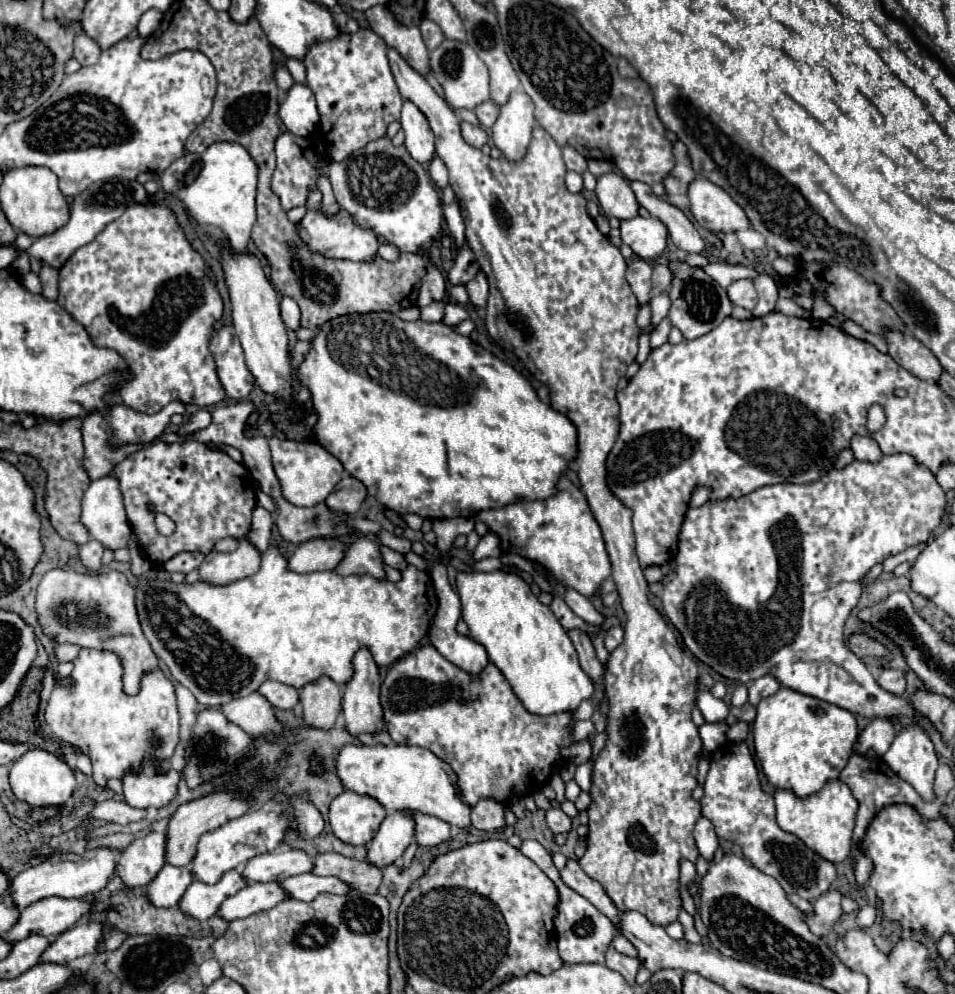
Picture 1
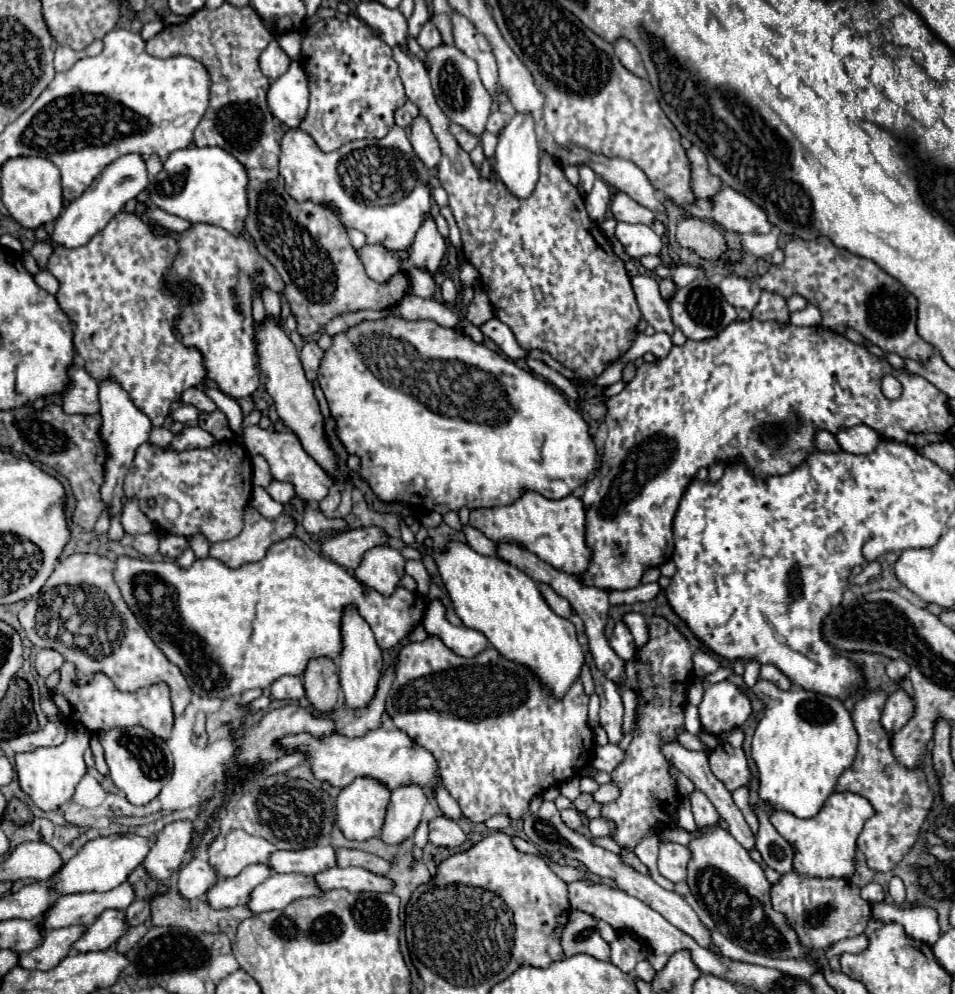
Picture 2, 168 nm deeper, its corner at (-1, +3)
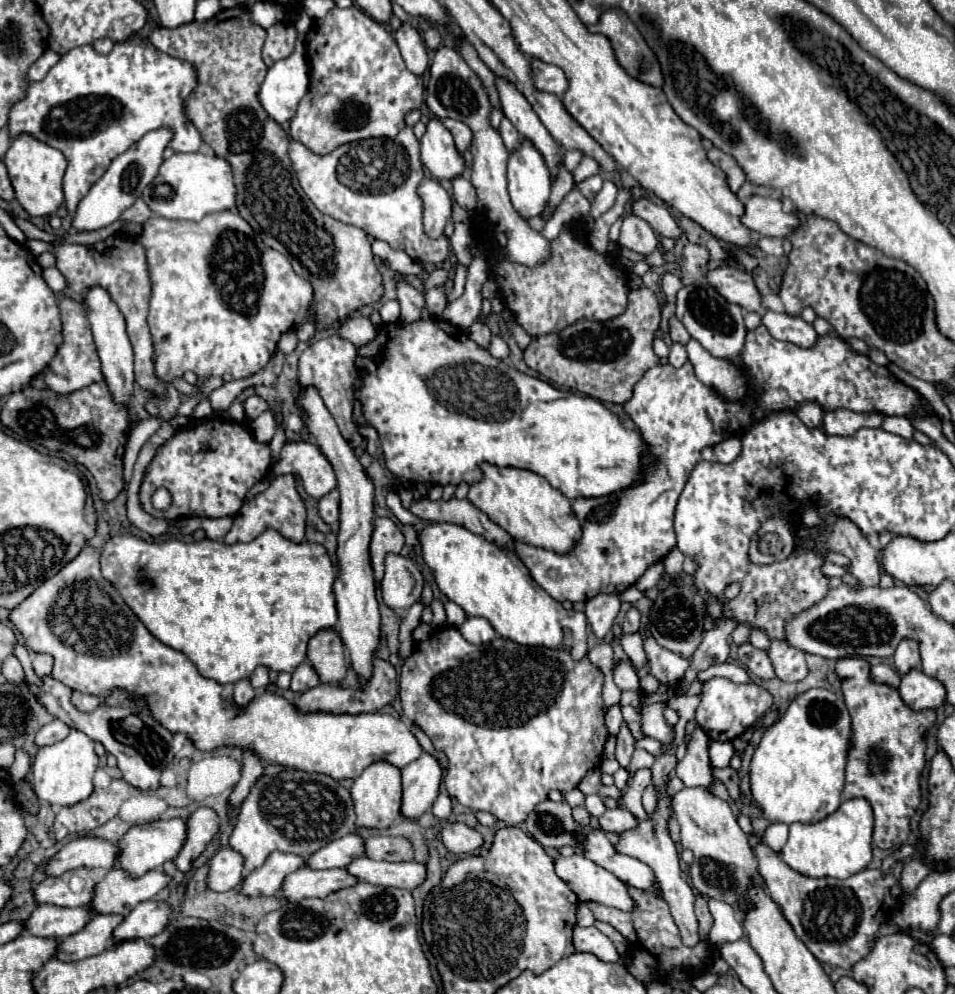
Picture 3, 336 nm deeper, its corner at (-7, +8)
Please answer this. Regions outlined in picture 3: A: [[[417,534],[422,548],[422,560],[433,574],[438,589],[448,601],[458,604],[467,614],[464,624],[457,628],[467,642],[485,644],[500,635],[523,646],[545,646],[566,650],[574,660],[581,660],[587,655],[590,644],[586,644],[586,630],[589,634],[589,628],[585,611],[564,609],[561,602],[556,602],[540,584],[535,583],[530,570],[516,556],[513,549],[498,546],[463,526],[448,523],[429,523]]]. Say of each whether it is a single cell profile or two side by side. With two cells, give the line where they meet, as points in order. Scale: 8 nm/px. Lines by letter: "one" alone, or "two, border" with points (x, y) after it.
A: two, border (467, 616), (477, 615), (483, 617), (497, 634)

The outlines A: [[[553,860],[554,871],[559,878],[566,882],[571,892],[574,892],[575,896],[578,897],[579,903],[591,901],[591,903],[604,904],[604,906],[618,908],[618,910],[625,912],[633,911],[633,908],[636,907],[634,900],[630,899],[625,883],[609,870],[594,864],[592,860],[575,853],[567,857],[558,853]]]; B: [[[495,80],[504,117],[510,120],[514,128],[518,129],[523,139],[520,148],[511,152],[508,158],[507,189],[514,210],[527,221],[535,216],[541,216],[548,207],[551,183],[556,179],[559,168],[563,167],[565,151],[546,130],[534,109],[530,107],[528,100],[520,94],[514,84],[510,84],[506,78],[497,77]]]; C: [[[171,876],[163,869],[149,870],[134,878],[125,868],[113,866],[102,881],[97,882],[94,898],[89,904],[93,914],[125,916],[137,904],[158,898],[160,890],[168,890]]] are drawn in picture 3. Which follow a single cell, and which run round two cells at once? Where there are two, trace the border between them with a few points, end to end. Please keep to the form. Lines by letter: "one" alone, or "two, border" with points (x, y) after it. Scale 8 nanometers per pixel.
A: one
B: two, border (523, 139), (527, 139), (541, 155), (551, 181)
C: one

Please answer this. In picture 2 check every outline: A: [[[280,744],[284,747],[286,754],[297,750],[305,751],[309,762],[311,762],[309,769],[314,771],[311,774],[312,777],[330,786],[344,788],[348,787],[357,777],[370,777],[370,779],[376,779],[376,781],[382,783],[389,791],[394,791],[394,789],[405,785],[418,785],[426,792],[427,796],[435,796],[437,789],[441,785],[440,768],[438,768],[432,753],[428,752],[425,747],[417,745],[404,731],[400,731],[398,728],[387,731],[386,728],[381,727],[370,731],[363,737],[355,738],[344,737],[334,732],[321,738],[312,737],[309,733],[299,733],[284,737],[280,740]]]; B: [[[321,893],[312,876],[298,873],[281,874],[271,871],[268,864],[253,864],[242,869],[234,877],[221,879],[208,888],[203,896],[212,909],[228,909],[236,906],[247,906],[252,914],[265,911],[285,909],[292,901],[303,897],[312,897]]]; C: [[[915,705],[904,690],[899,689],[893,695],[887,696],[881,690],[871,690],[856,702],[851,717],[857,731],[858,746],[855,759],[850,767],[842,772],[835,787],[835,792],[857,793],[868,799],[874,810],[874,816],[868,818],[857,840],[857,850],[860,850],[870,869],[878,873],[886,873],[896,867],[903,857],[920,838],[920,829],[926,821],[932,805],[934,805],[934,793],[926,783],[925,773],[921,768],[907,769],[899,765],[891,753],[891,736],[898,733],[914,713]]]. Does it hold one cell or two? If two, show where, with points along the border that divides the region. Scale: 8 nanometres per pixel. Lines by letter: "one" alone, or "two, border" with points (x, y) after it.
A: one
B: two, border (273, 872), (250, 893), (247, 898), (247, 905)
C: two, border (887, 696), (881, 709), (879, 725), (890, 736)

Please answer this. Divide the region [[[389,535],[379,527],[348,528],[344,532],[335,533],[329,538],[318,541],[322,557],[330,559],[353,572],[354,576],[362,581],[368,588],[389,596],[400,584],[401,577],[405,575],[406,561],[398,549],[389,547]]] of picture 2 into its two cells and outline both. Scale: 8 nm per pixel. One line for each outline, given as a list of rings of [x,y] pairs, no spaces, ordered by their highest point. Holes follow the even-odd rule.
[[[379,527],[348,528],[329,538],[318,541],[322,557],[330,559],[354,572],[362,562],[362,556],[376,545],[387,544],[389,535]]]
[[[388,544],[376,545],[362,556],[362,562],[354,570],[354,576],[368,588],[389,596],[405,575],[406,561],[398,549]]]

